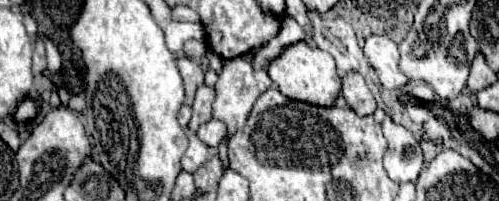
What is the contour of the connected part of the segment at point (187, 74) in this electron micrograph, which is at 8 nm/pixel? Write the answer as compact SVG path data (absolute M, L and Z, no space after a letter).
M180 57L178 59L178 69L180 69L180 75L184 79L184 87L186 87L184 103L192 105L194 103L194 93L196 93L198 85L204 83L204 71L202 71L202 67L198 63L190 61L188 57Z

